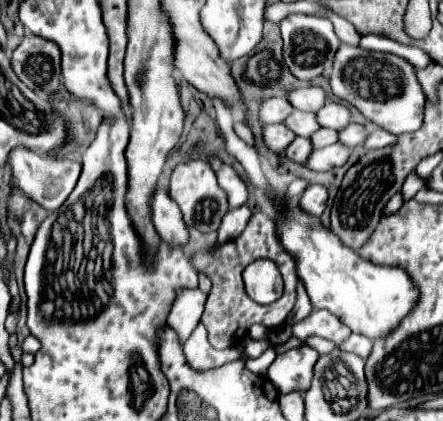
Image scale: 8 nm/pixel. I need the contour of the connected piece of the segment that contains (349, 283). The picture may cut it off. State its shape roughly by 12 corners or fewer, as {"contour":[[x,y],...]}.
{"contour":[[299,207],[277,217],[311,305],[387,337],[419,301]]}

